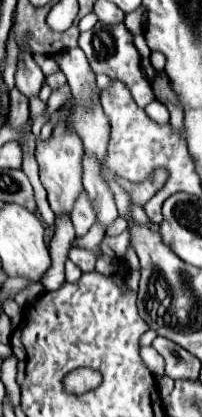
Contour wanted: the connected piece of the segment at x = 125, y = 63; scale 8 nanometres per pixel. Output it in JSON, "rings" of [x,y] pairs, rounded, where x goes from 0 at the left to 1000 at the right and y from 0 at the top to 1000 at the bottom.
{"rings":[[[594,53],[594,58],[475,58],[455,72],[436,77],[406,77],[396,82],[396,96],[386,96],[396,115],[416,120],[455,168],[475,177],[525,177],[545,187],[574,187],[594,197],[614,197],[644,221],[653,221],[653,235],[663,245],[713,259],[723,249],[743,249],[762,240],[762,225],[752,225],[752,206],[743,197],[713,187],[703,177],[703,153],[693,153],[693,129],[653,101],[653,82],[634,77],[634,67]]]}

